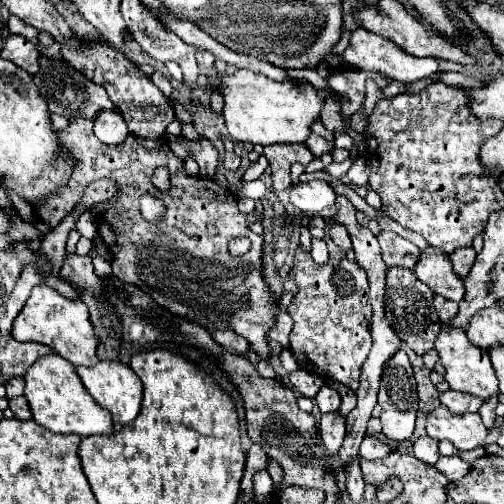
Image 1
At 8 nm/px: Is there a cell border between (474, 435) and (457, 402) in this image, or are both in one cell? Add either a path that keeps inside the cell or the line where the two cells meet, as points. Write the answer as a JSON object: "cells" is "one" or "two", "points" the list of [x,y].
{"cells":"two","points":[[441,405],[443,405],[443,407],[448,408],[448,410],[452,412],[453,415],[478,413]]}

